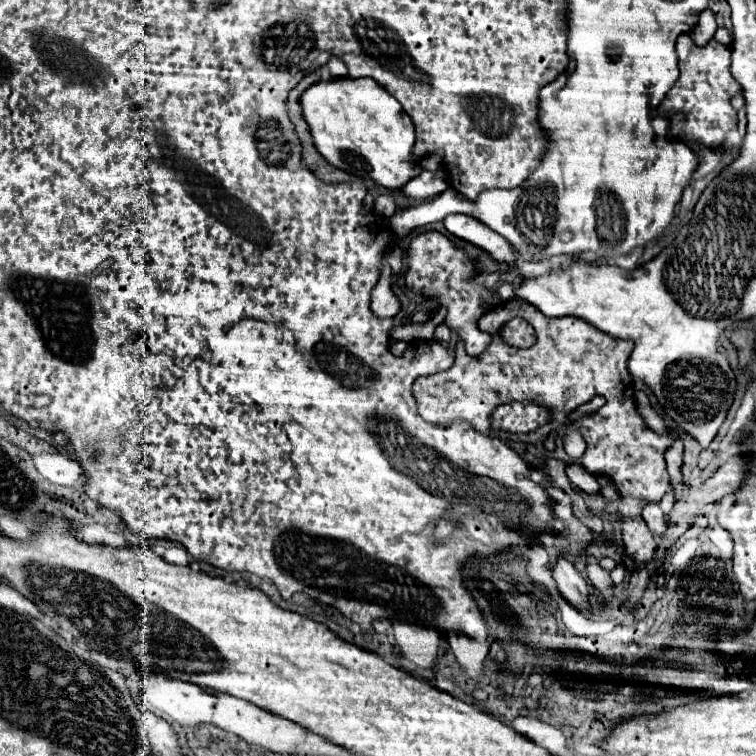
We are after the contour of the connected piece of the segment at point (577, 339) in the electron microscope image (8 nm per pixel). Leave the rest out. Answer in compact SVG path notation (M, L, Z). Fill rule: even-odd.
M513 299L513 301L507 301L507 303L499 303L495 309L489 309L479 319L477 325L479 325L479 329L485 329L493 337L491 345L481 355L469 357L463 351L461 343L459 343L457 349L455 349L455 363L453 363L451 369L415 379L415 383L413 383L413 395L415 395L417 407L419 407L419 413L423 415L423 419L429 421L429 423L439 423L439 425L451 423L455 419L473 423L477 417L489 417L491 411L497 405L505 405L505 403L511 403L511 401L521 401L523 397L545 397L545 405L551 409L553 421L547 423L545 427L539 427L537 431L533 431L529 435L519 435L519 441L525 441L525 443L543 443L543 439L549 437L551 431L555 431L557 433L555 443L559 447L559 457L565 461L565 465L577 463L577 465L585 467L591 475L595 475L595 477L607 477L609 481L613 481L613 485L617 487L617 491L621 495L621 503L619 503L619 509L617 509L619 519L623 523L629 523L629 521L641 523L643 521L643 517L641 517L643 507L647 503L661 501L663 495L669 491L671 483L669 483L669 475L667 475L667 469L665 469L663 453L677 439L677 435L675 433L671 433L671 435L659 435L659 433L651 431L647 427L647 423L643 421L643 417L637 413L633 379L631 379L629 369L627 369L627 359L629 359L629 355L633 351L633 341L615 339L615 337L599 331L597 327L589 325L587 321L583 321L579 317L557 317L557 319L545 317L541 311L537 311L533 305L529 305L523 299ZM511 317L521 317L529 325L535 327L537 343L533 347L529 347L529 349L513 349L513 347L505 345L505 341L501 339L501 329L503 329L503 325ZM595 395L605 397L607 403L599 411L595 411L595 413L591 413L591 415L587 415L587 417L577 419L577 421L571 423L569 421L569 413L573 413L579 405L591 401ZM569 427L579 429L583 433L585 441L587 441L587 451L579 459L571 459L571 457L567 457L561 451L561 439L563 439L563 433Z

